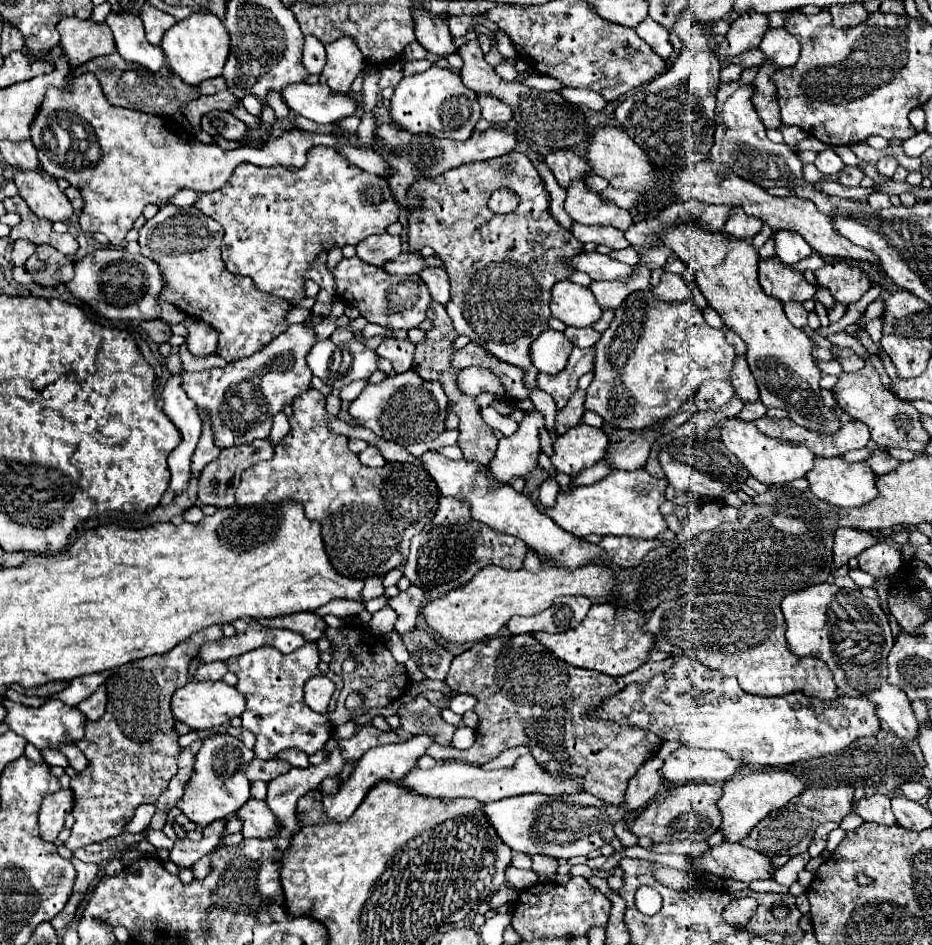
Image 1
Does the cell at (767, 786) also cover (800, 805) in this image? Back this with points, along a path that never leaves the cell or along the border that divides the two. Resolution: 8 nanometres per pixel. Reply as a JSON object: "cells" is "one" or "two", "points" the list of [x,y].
{"cells":"two","points":[[742,843],[745,838],[749,837],[749,834],[752,834],[757,824],[763,821],[763,818],[783,808],[789,800],[802,794],[806,787]]}

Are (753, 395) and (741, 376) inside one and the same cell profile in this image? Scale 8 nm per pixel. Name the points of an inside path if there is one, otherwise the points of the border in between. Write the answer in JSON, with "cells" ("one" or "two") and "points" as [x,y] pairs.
{"cells":"one","points":[[745,386]]}

